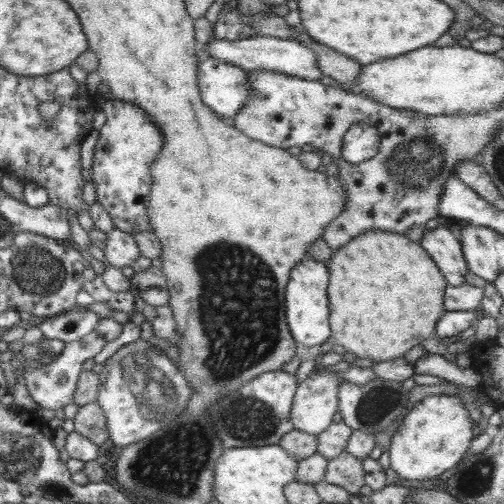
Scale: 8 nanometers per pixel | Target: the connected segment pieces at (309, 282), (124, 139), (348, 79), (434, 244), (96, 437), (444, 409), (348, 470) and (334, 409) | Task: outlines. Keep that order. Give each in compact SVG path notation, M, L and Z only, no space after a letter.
M304 256L291 270L290 282L285 292L286 322L288 328L299 345L307 347L316 346L331 340L331 328L329 325L329 296L327 286L330 271L321 262Z
M107 97L102 105L106 123L100 128L94 146L92 169L89 170L96 186L96 201L108 212L114 226L135 235L152 230L148 220L148 201L152 192L151 165L162 149L162 132L144 110L130 102Z
M300 30L296 34L295 40L314 52L316 64L322 70L324 76L330 76L330 78L337 80L339 83L349 84L354 93L360 92L360 88L356 84L356 77L358 77L362 65L358 64L356 60L344 58L344 54L336 54L334 50L328 50L326 46L320 46L318 42L308 38L308 34L300 32Z
M443 226L425 230L419 244L436 263L450 286L460 286L466 282L465 276L470 272L456 231Z
M97 402L79 407L74 418L74 429L94 445L105 446L109 442L106 418Z
M428 396L418 402L410 412L404 415L404 418L397 423L396 435L390 442L390 468L398 474L400 479L406 480L428 480L438 478L446 470L458 466L464 453L468 451L471 442L474 439L472 432L473 422L468 417L467 411L461 404L458 396Z
M343 451L336 458L328 459L323 480L359 495L360 488L365 485L362 461Z
M354 365L346 372L324 372L320 375L311 375L304 382L300 382L293 399L291 418L289 422L294 424L296 430L310 435L324 433L334 422L334 415L339 412L339 385L341 383L363 386L376 379L371 368L358 368Z

